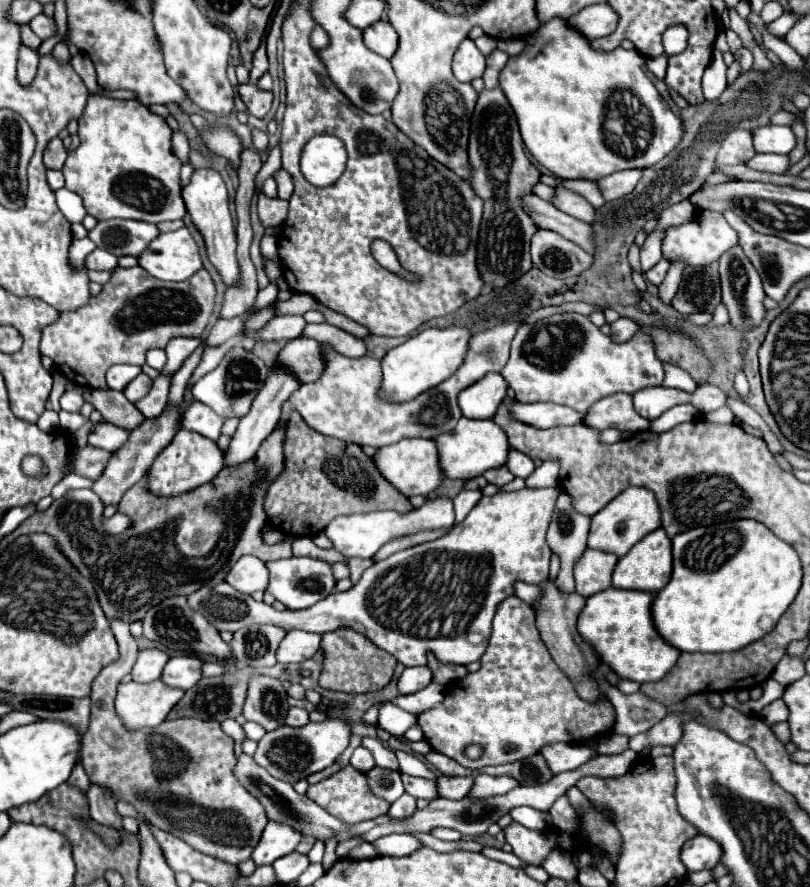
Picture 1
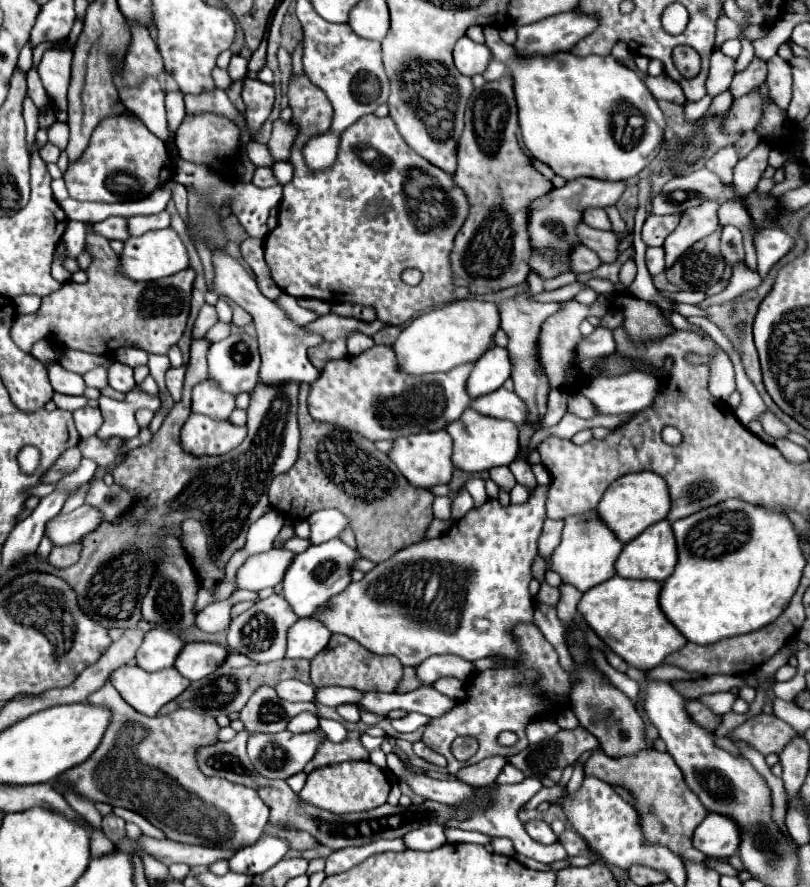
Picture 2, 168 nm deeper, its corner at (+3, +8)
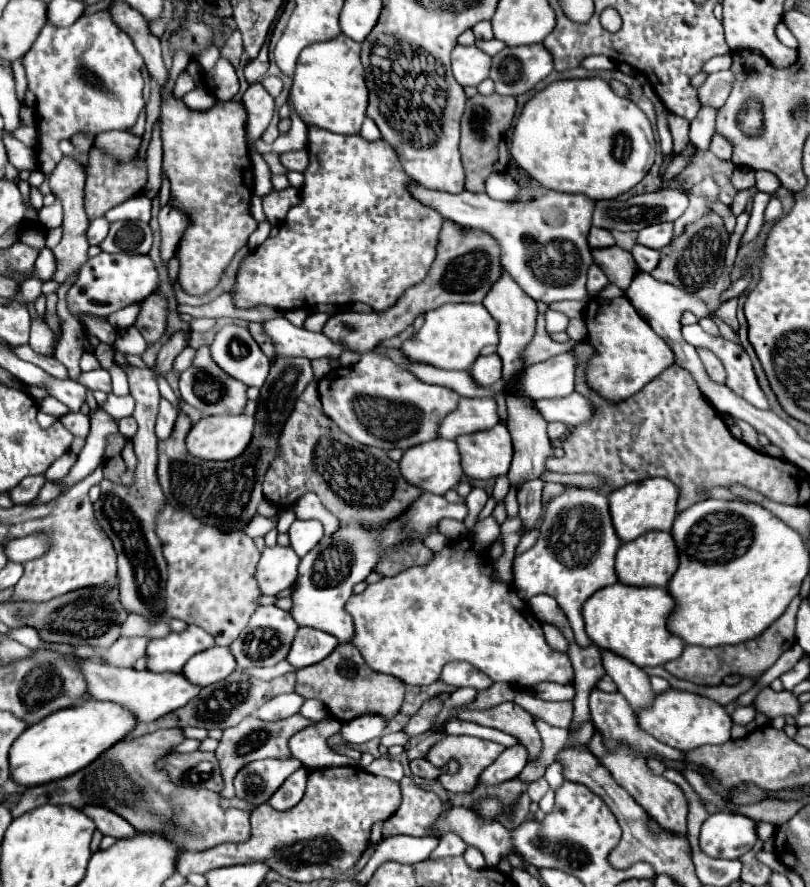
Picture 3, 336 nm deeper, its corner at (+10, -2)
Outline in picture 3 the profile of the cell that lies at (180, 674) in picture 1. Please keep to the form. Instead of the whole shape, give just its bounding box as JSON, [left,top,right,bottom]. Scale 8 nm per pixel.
[183,647,235,687]

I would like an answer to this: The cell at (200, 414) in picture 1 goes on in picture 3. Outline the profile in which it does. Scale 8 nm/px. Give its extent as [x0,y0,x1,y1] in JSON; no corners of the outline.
[179,347,247,417]

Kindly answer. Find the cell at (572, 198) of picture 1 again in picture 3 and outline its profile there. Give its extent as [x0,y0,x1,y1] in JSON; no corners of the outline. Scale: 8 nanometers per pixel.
[589,227,615,247]

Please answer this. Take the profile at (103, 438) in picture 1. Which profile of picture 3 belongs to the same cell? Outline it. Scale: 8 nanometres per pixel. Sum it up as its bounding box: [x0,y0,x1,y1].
[61,413,89,439]

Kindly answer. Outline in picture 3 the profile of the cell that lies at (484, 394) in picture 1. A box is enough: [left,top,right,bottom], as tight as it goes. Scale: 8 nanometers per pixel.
[471,353,501,387]

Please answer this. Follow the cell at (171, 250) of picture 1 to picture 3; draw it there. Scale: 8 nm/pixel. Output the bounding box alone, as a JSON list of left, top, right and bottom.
[67,253,159,317]

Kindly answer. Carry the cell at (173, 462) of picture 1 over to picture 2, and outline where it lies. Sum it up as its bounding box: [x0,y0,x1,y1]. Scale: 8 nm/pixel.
[182,415,246,455]

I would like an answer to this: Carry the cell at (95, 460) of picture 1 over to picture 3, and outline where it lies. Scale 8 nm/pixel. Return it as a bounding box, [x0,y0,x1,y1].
[9,475,47,505]

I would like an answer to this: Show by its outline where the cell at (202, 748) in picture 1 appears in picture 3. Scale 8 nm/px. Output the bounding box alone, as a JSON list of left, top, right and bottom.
[11,729,251,851]

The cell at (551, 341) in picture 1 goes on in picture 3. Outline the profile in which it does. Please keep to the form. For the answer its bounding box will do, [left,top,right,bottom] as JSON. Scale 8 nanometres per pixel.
[545,309,569,333]

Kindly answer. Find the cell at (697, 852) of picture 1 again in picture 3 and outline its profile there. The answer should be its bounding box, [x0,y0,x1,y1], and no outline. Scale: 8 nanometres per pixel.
[699,813,757,859]

